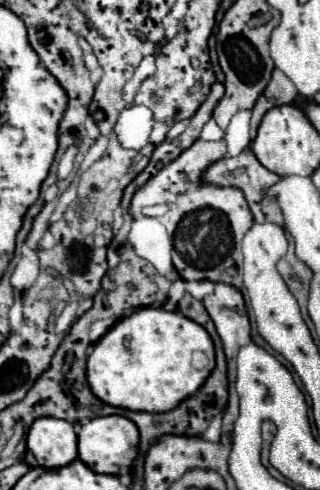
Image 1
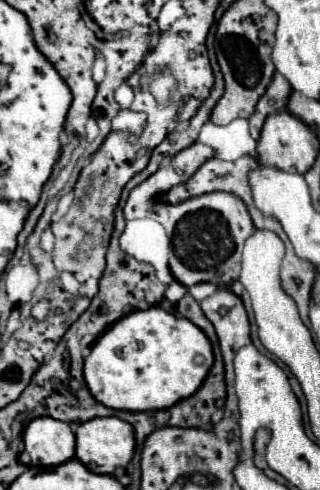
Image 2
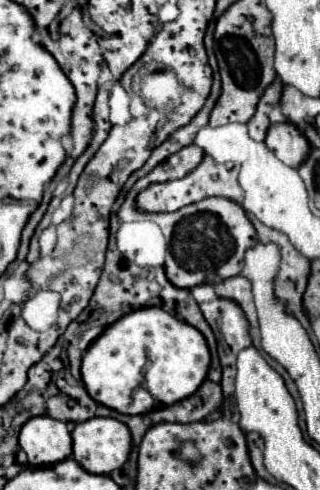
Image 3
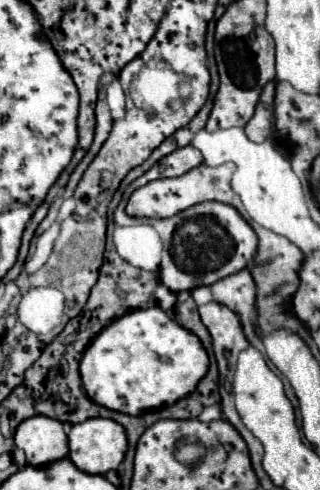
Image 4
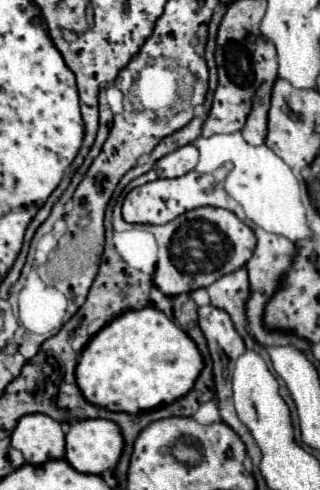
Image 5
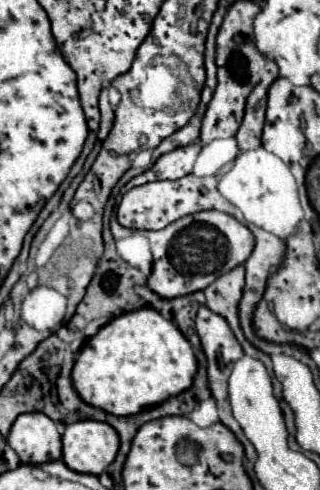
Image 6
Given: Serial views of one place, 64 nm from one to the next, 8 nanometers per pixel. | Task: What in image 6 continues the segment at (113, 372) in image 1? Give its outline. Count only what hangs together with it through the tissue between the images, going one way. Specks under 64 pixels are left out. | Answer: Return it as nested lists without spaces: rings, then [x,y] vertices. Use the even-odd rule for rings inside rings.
[[[154,308],[126,312],[98,330],[78,352],[72,382],[80,398],[116,416],[138,414],[192,386],[198,362],[184,334]]]

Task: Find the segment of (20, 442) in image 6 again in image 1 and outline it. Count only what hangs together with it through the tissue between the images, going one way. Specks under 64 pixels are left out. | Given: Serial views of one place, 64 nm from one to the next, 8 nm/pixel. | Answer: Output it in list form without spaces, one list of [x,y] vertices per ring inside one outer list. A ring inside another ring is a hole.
[[[38,418],[28,432],[28,448],[42,468],[60,468],[78,458],[74,426],[60,418]]]

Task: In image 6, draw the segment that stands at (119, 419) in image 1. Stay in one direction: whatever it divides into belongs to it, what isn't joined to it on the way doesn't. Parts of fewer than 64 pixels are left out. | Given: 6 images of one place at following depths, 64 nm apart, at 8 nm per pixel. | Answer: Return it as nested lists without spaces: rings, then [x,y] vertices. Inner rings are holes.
[[[80,420],[66,426],[62,434],[62,460],[68,468],[84,474],[102,474],[120,448],[118,432],[98,420]]]

